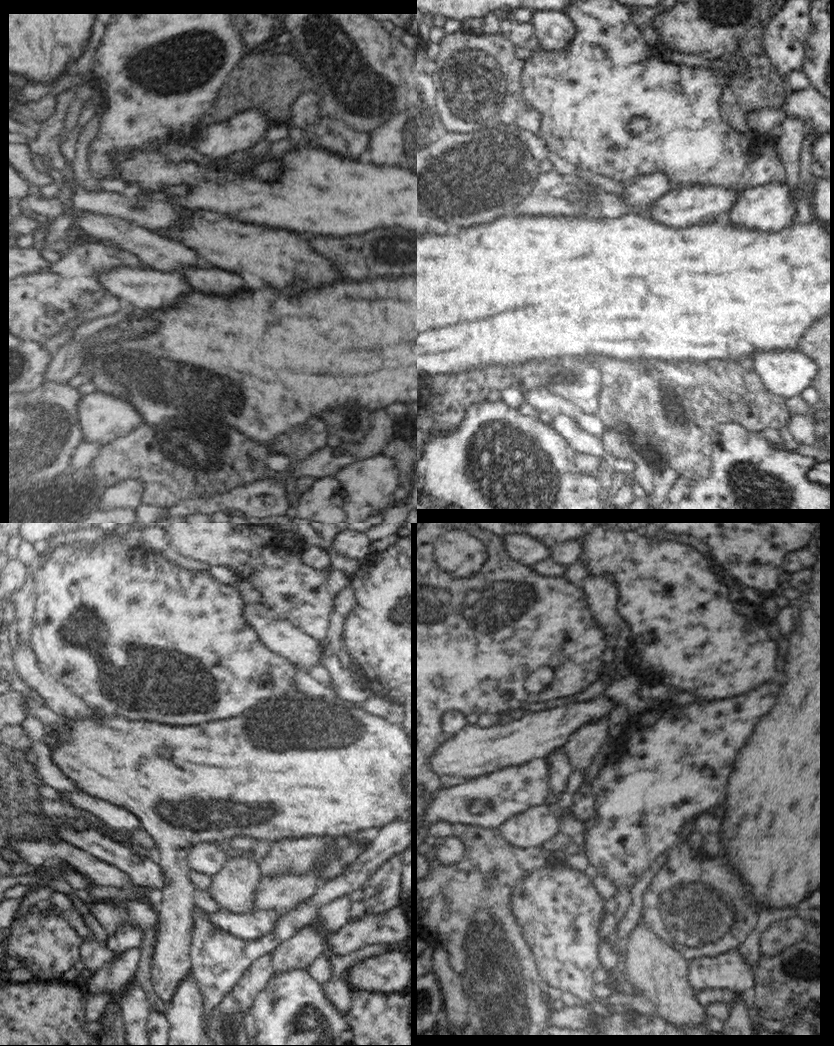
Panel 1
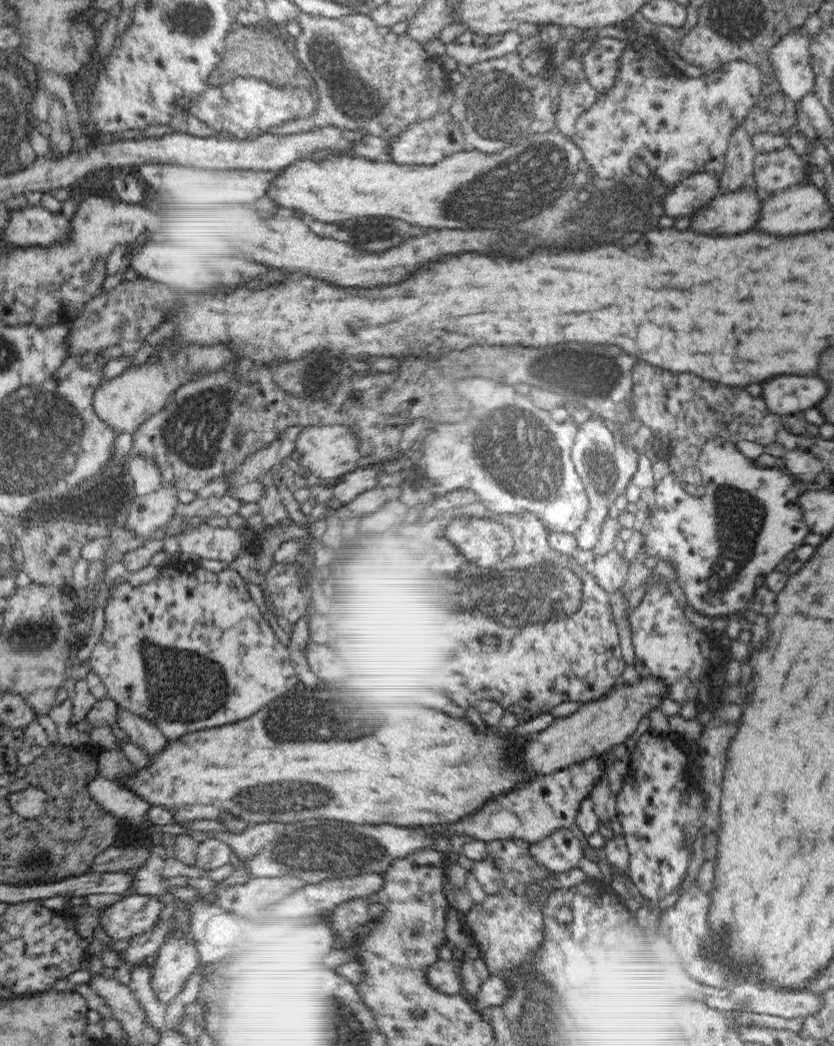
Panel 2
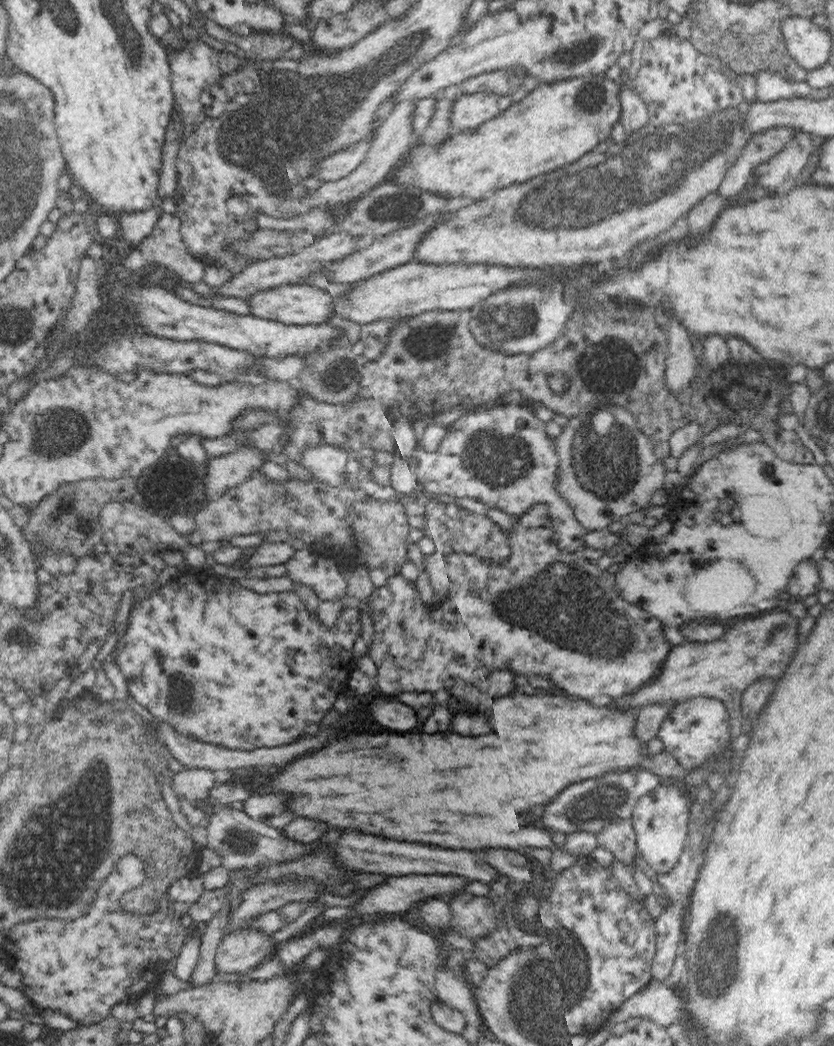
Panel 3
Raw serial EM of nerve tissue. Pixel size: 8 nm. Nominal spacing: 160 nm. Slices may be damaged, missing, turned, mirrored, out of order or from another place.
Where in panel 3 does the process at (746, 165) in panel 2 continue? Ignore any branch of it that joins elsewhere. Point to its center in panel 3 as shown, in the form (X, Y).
(700, 219)

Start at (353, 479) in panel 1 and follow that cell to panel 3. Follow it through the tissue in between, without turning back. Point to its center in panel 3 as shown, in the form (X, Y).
(330, 465)

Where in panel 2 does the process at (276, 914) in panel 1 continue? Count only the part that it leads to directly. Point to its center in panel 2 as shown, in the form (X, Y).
(318, 898)

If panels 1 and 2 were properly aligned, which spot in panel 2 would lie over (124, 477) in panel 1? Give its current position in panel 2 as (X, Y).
(127, 476)

